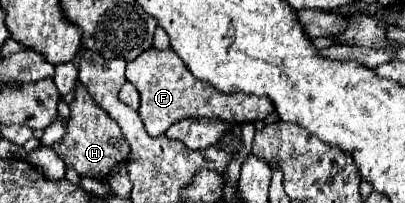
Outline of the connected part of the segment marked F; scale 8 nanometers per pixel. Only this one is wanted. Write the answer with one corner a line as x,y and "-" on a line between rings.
172,48
146,50
136,60
128,62
126,78
140,92
138,114
148,134
152,136
164,134
174,122
180,122
184,118
216,118
216,120
238,124
238,122
264,120
268,114
274,112
274,104
264,96
244,94
244,92
224,94
216,90
212,84
194,78
190,70
186,68
186,64
178,58
178,54

